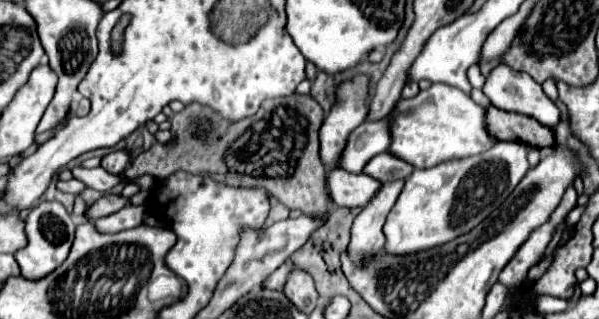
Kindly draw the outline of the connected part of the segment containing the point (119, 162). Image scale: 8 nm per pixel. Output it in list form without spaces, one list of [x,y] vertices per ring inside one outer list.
[[[115,150],[101,158],[101,166],[111,174],[121,174],[129,162],[131,162],[131,158],[129,158],[127,150]]]

